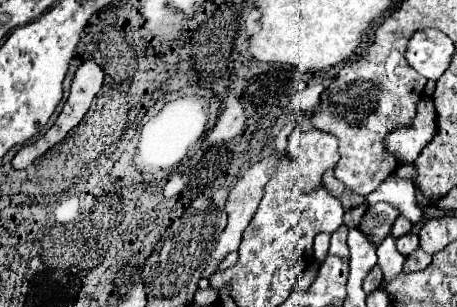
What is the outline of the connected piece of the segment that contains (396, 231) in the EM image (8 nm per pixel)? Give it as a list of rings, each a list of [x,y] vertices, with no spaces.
[[[400,216],[400,218],[394,222],[394,228],[392,228],[392,236],[394,236],[394,238],[400,238],[400,236],[408,234],[410,230],[412,230],[412,222],[410,222],[410,220],[406,220],[404,216]]]

